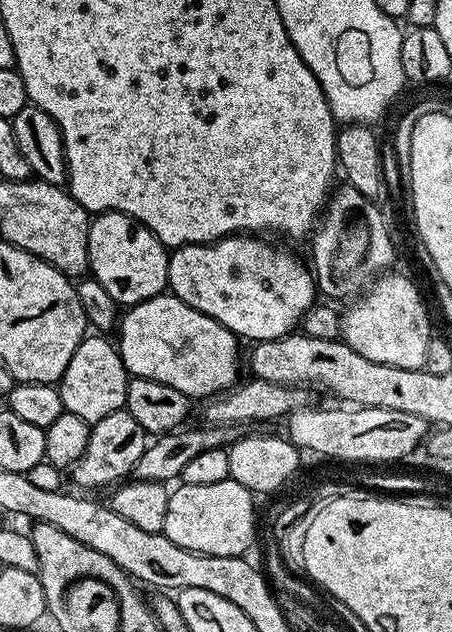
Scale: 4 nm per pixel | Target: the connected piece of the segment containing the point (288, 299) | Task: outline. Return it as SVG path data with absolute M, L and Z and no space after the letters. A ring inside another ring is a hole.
M232 233L226 239L217 239L213 243L186 243L184 247L174 248L167 261L170 294L185 301L185 305L205 313L205 317L213 317L243 341L280 339L283 335L292 334L316 302L315 280L306 262L303 264L301 260L286 255L281 248L261 238L251 233Z

